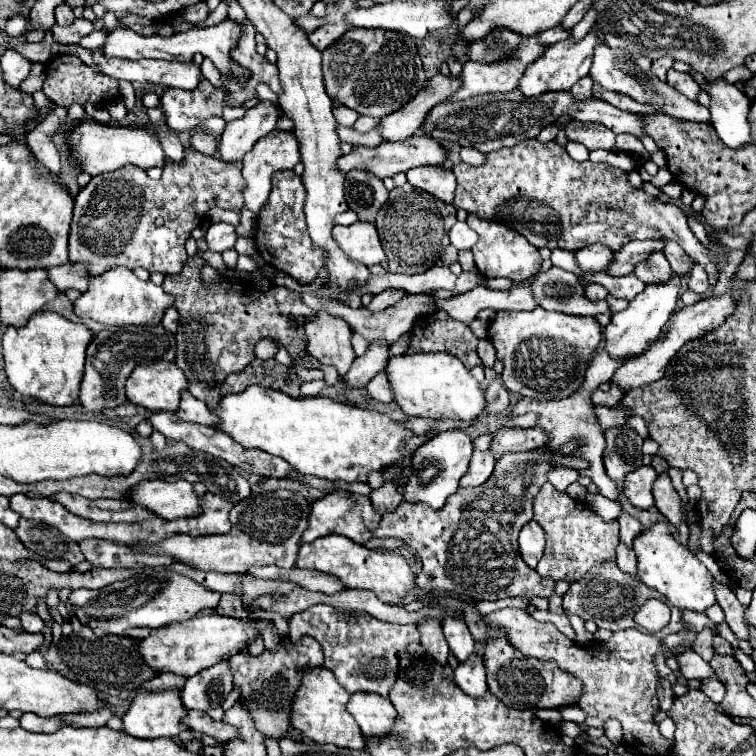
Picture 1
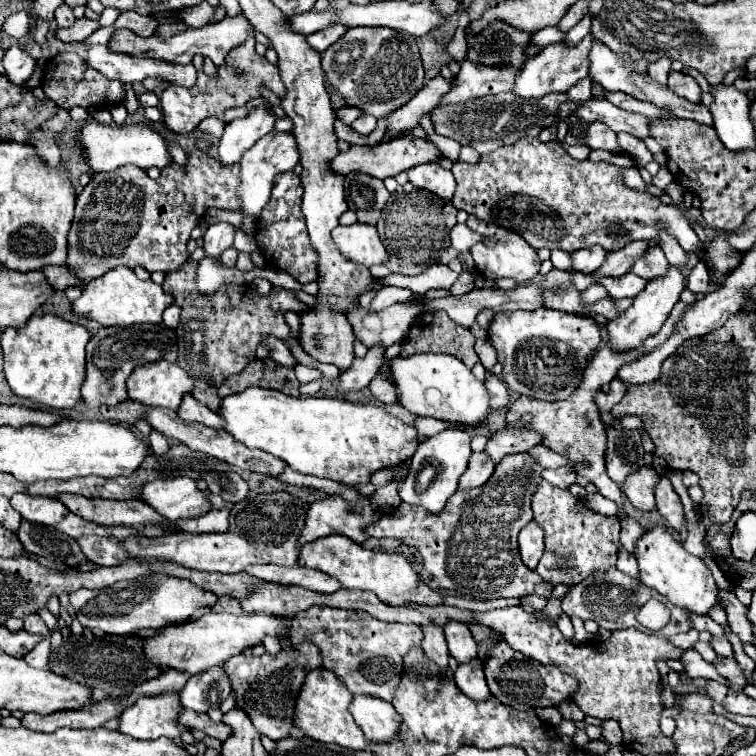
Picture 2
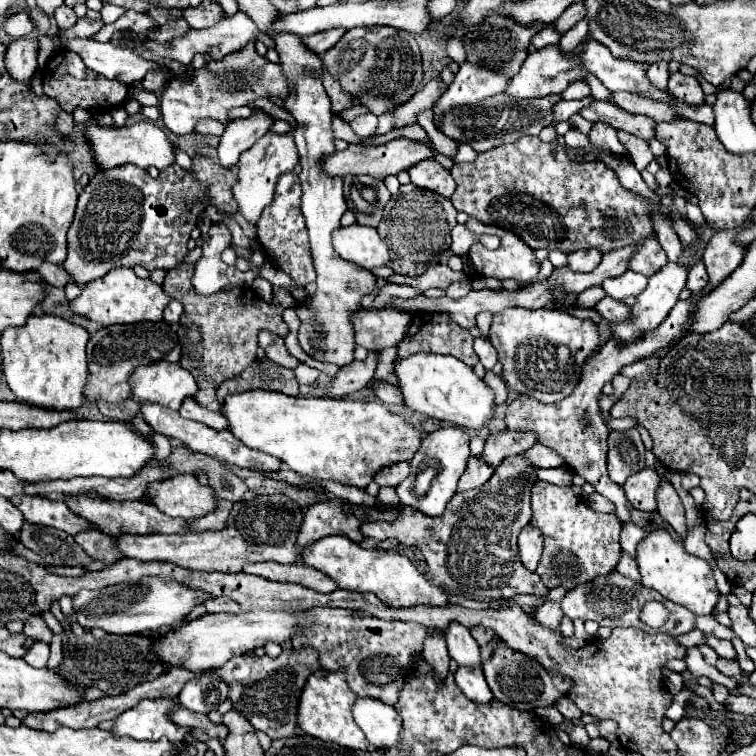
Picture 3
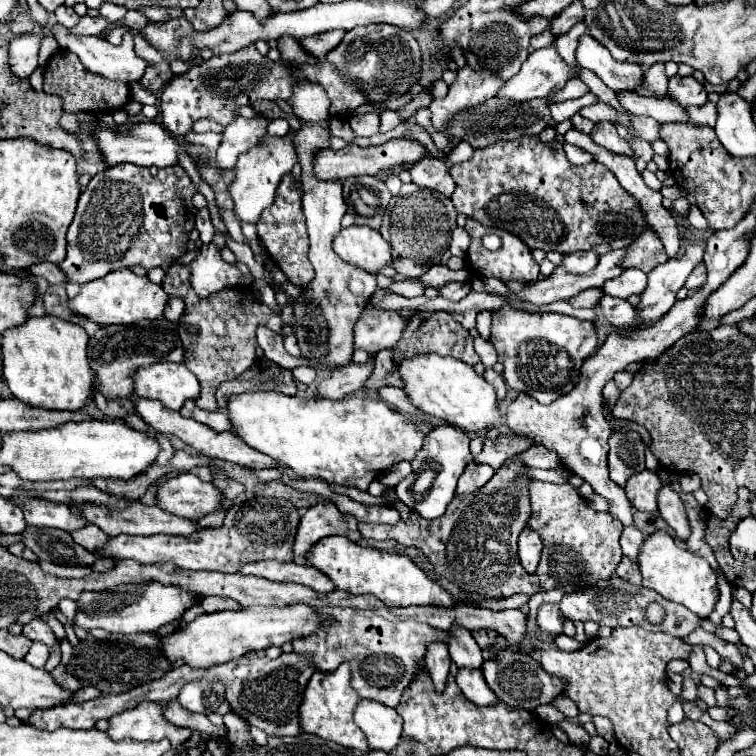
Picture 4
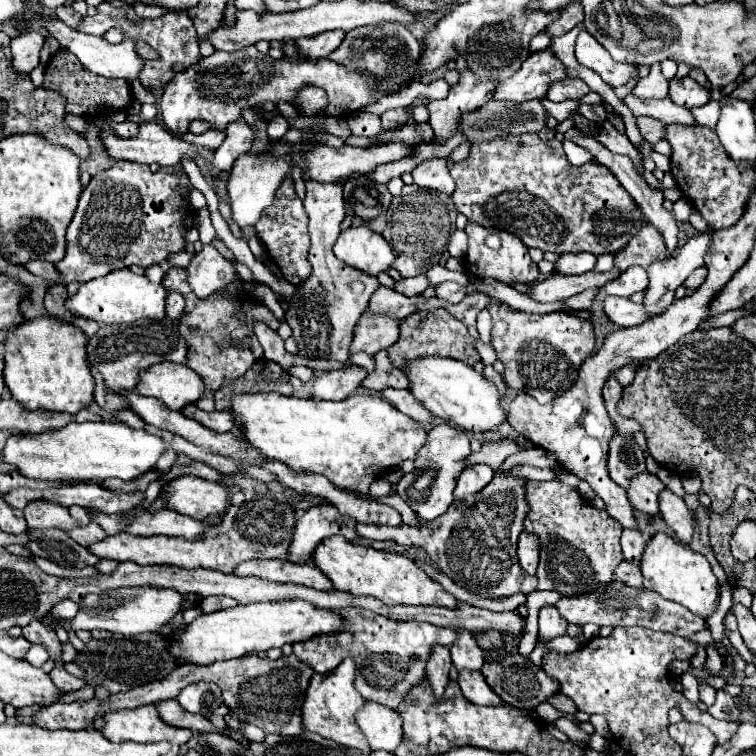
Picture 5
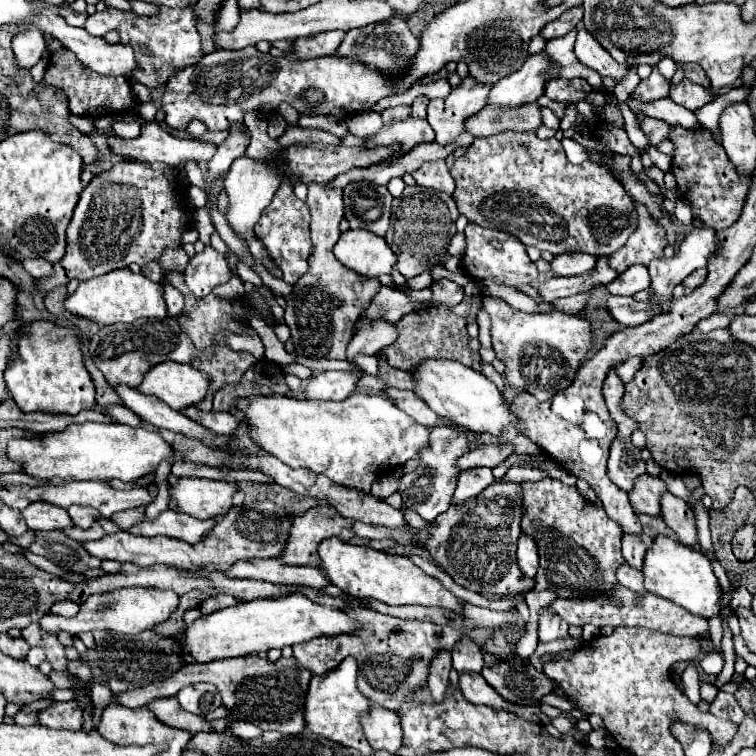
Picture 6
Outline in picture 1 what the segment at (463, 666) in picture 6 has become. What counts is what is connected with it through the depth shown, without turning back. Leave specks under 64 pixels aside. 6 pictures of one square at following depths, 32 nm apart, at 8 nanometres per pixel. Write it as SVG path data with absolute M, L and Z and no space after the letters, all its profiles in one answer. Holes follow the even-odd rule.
M448 616L448 620L444 620L442 628L444 628L446 642L450 646L450 652L458 658L458 662L466 662L476 652L474 638L472 638L466 622L464 620L452 620Z

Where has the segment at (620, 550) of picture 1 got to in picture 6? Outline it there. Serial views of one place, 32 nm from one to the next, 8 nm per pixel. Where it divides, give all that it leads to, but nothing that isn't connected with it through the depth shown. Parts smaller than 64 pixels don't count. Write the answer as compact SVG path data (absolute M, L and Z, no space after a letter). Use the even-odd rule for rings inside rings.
M622 564L620 566L620 572L616 572L616 578L622 586L630 588L632 592L636 592L638 596L644 596L646 594L646 588L644 588L644 574L642 572L636 572L636 568L630 568L628 564Z

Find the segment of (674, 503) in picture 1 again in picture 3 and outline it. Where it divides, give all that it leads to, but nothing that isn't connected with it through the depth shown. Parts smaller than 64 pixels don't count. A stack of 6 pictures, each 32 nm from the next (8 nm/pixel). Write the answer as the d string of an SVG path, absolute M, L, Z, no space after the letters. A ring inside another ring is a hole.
M662 480L660 488L656 492L656 500L658 500L658 512L660 512L660 516L676 530L676 534L680 538L686 538L688 526L686 526L684 506L680 502L678 492L674 490L674 486L668 480Z

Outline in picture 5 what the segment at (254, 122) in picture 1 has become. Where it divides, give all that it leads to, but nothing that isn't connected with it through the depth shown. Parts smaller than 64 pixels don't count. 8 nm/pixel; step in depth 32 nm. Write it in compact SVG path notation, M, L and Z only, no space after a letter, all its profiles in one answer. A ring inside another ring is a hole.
M240 118L226 128L226 138L212 160L212 176L220 176L224 170L230 170L234 160L248 152L248 144L252 144L252 128L248 128Z

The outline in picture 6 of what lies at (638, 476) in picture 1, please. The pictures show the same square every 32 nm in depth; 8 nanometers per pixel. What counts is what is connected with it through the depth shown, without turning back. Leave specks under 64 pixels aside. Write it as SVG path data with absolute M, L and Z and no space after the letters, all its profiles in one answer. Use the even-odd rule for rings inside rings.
M640 476L640 480L636 480L630 502L634 506L634 510L638 514L648 514L648 516L660 516L660 496L666 492L666 484L662 478L654 478L654 476Z

